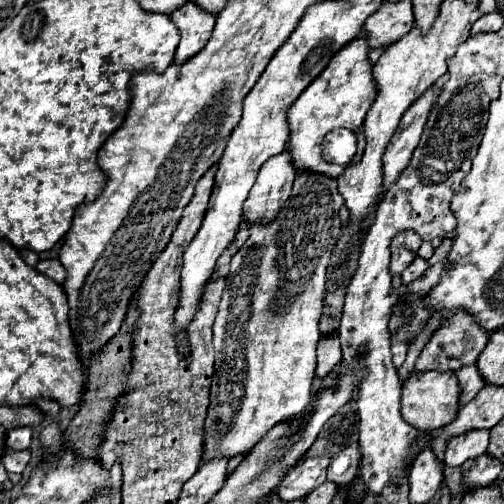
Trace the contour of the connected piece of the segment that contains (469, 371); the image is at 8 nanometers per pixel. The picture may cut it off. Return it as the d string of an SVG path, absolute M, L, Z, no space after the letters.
M465 366L461 370L455 372L457 380L459 380L459 388L461 388L461 394L459 394L459 406L465 406L469 404L469 400L473 400L473 396L483 388L483 378L481 374L477 372L477 366Z

